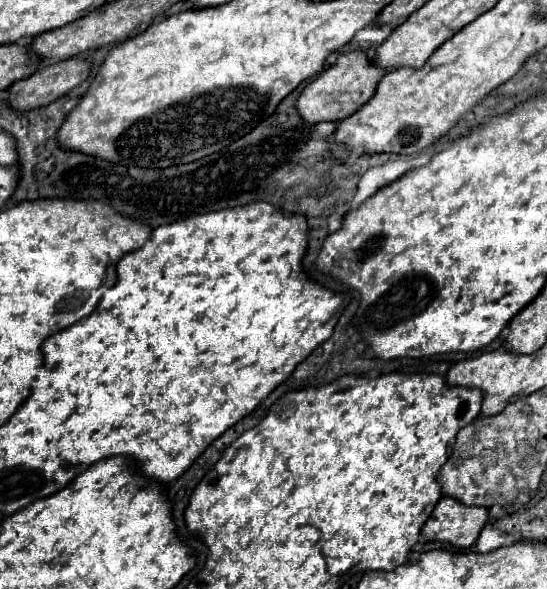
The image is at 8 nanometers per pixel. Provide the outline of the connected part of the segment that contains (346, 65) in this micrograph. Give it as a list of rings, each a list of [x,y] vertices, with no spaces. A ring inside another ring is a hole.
[[[356,49],[342,53],[332,67],[328,67],[312,83],[308,83],[298,99],[298,111],[302,113],[302,119],[312,125],[320,121],[342,121],[348,115],[356,113],[374,95],[376,85],[384,75],[384,69],[376,69],[366,51]]]

